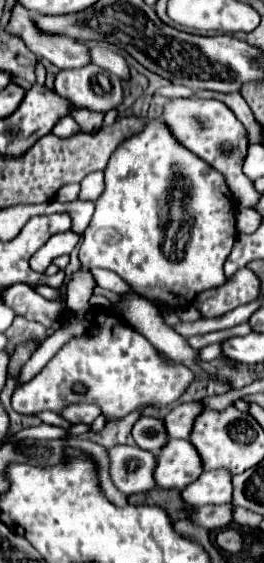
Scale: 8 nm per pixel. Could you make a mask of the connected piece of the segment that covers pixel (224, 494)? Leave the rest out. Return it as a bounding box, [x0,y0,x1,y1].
[183,470,233,508]

